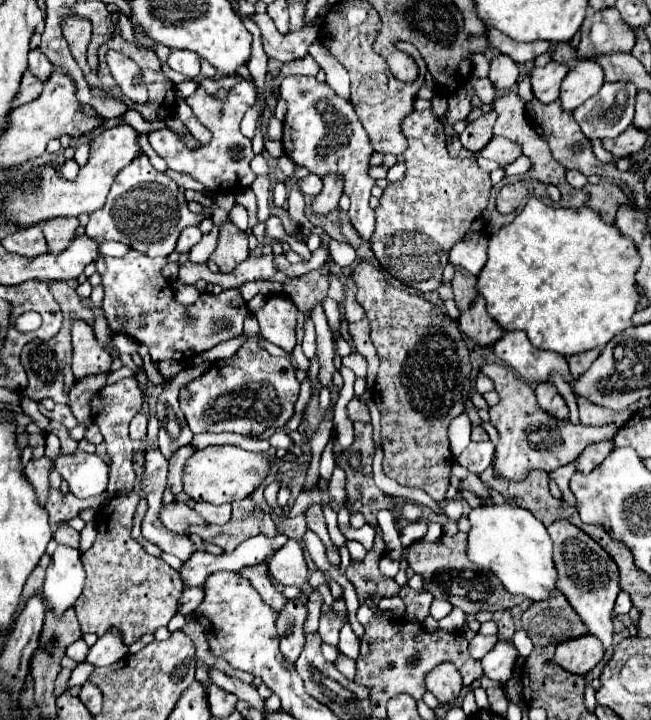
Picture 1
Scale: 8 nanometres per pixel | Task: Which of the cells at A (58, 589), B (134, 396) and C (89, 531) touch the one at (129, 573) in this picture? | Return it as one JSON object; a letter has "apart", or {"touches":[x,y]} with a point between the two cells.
{"A":{"touches":[84,579]},"B":{"touches":[120,494]},"C":{"touches":[95,537]}}

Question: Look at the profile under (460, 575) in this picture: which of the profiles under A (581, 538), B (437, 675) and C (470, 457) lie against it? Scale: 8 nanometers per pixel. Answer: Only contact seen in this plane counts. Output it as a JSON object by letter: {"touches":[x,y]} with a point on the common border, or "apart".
{"A":"apart","B":"apart","C":"apart"}

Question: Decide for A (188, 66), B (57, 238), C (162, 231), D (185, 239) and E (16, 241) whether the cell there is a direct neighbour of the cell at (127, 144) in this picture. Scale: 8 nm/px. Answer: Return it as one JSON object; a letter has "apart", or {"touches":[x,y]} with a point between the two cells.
{"A":"apart","B":{"touches":[59,217]},"C":{"touches":[113,182]},"D":"apart","E":{"touches":[32,225]}}

